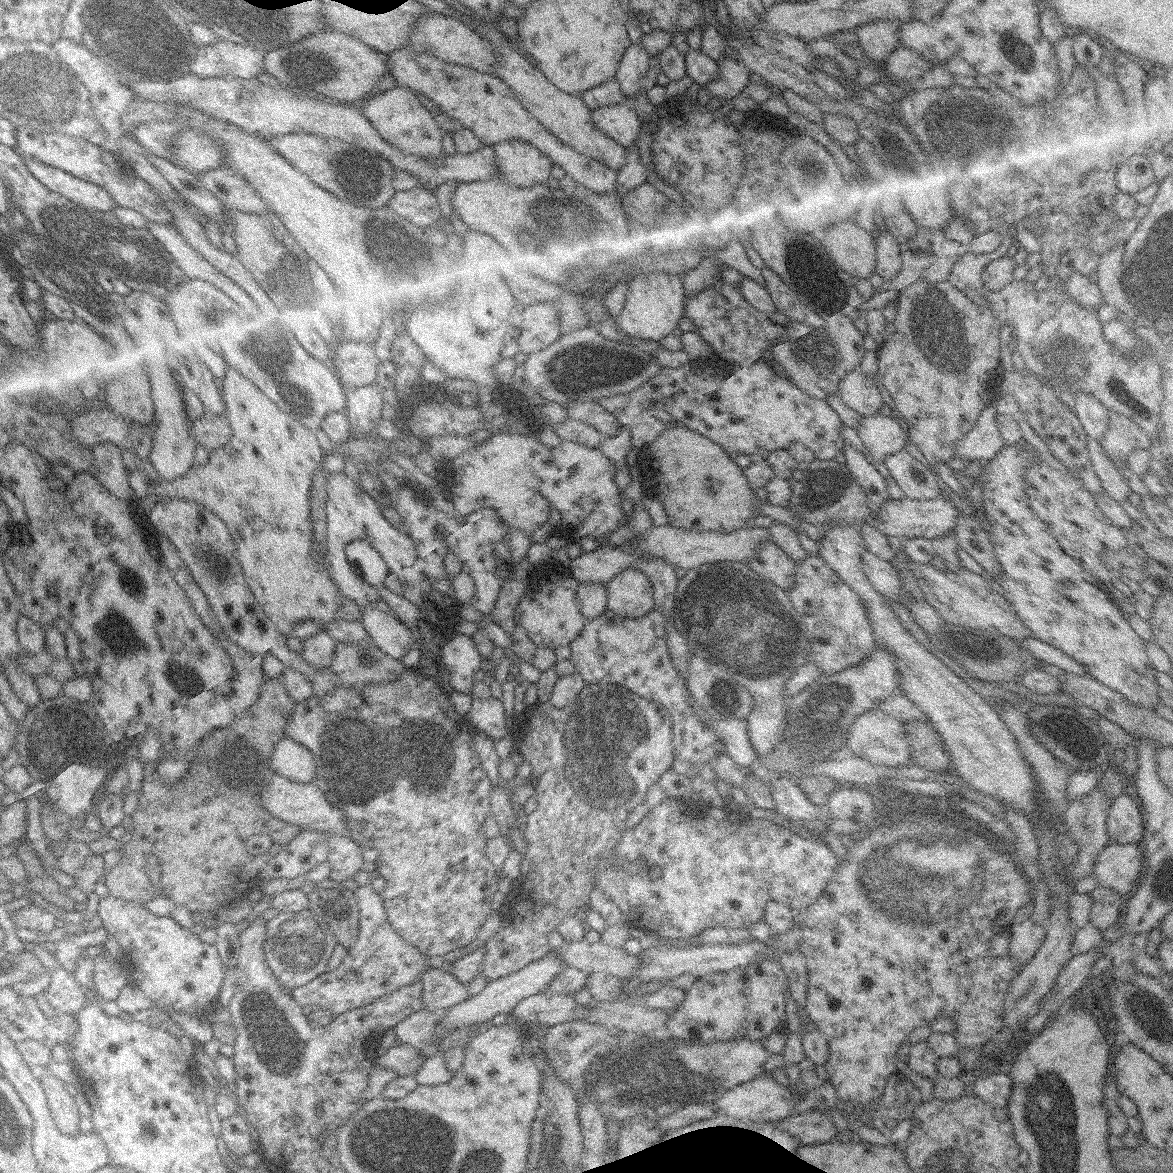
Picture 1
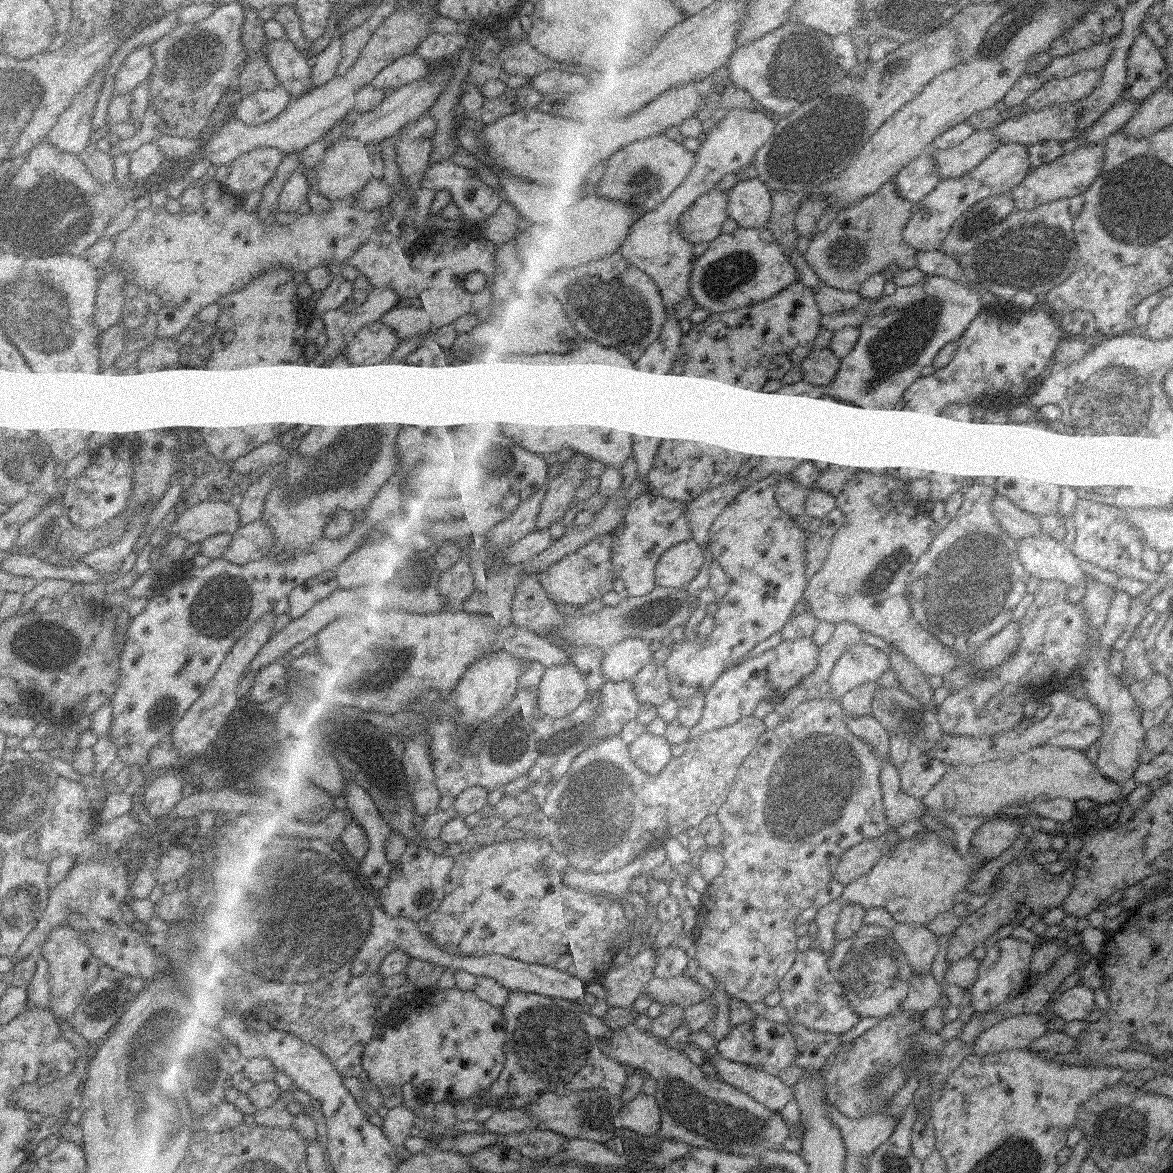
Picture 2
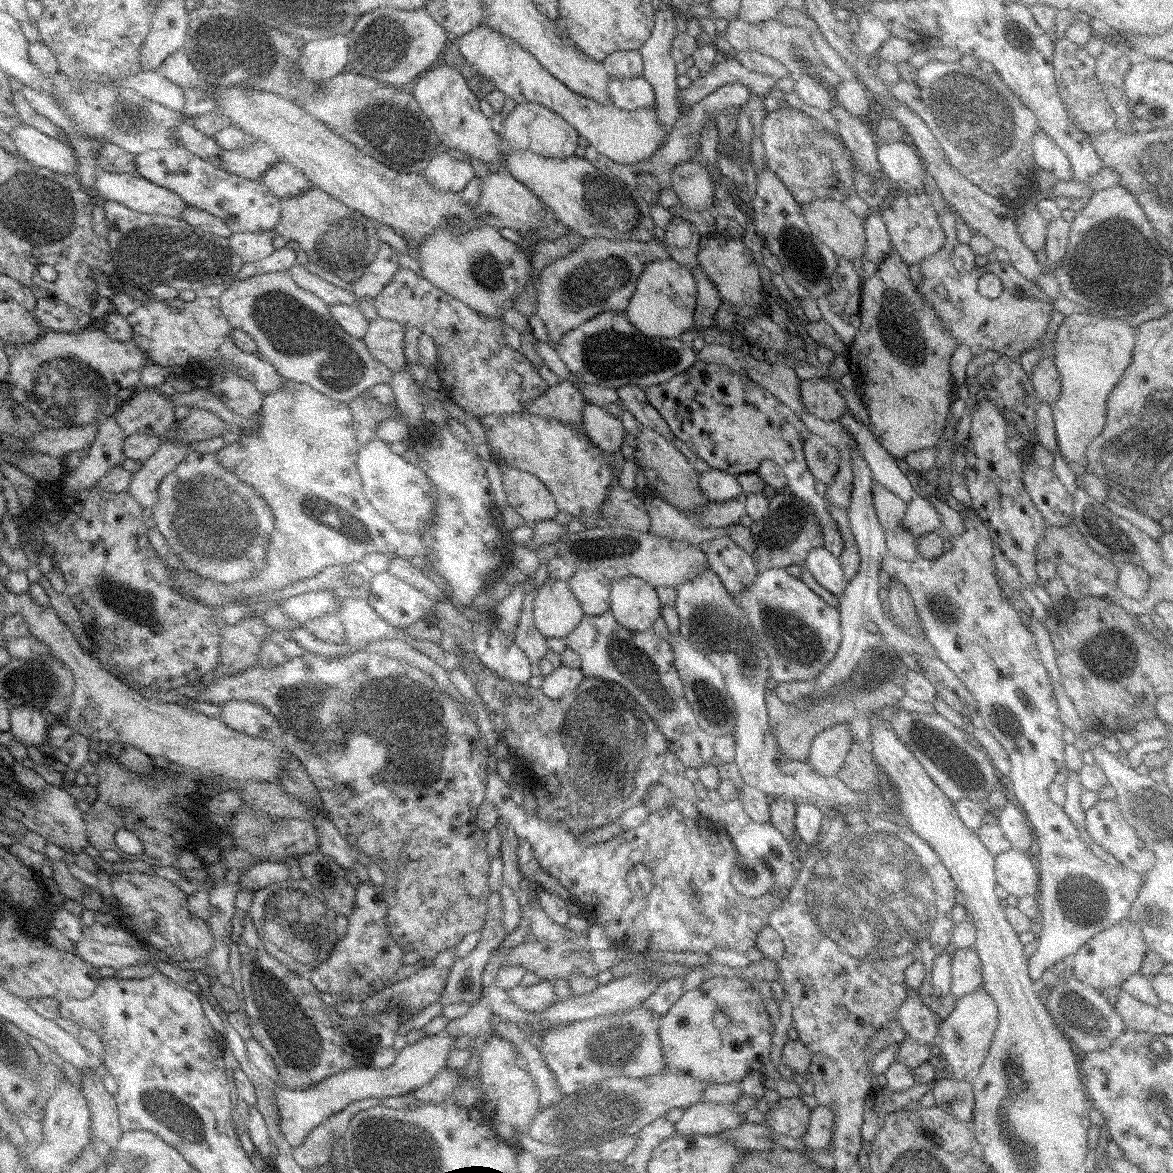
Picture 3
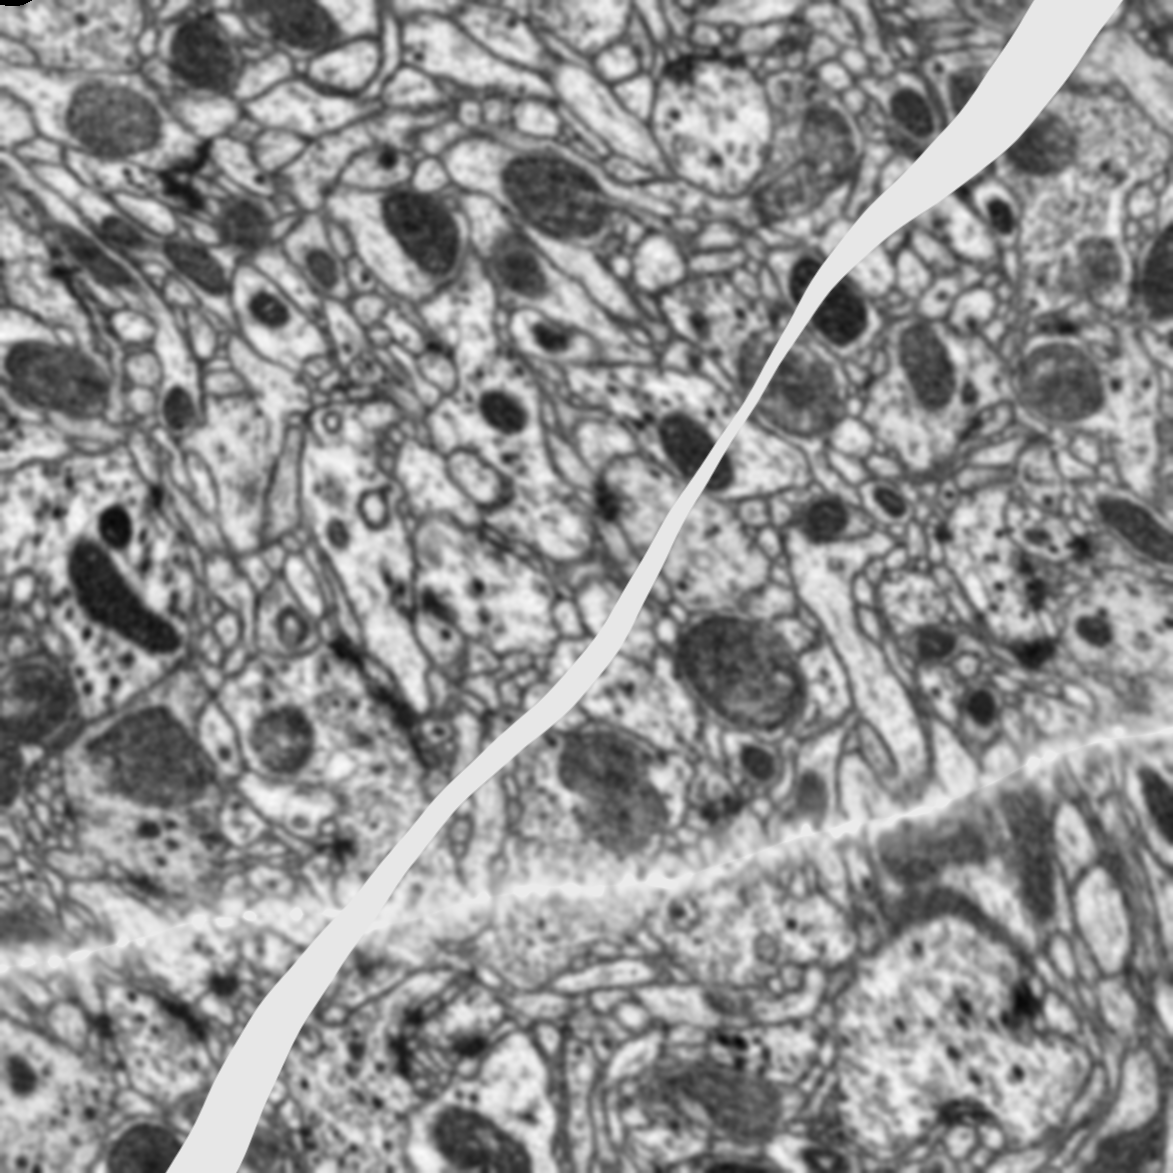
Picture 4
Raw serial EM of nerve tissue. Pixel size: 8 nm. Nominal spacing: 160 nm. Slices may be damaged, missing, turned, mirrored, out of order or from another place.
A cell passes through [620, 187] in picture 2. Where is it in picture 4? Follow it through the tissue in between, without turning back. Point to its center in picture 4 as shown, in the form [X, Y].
[533, 117]

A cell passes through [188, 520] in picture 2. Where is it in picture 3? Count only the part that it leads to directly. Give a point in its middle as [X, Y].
[920, 517]

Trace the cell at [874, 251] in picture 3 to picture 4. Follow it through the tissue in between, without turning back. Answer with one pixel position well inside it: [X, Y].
[914, 280]

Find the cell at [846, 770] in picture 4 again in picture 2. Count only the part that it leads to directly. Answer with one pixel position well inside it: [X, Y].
[317, 767]

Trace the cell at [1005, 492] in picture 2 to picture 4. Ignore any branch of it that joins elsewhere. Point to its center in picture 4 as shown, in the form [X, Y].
[143, 369]

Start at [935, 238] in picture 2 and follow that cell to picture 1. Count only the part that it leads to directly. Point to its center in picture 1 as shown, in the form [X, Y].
[79, 158]

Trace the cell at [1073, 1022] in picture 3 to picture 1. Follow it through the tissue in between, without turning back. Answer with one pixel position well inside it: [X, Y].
[1151, 1021]

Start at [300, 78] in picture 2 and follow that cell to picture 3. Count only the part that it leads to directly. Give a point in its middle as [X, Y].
[985, 130]

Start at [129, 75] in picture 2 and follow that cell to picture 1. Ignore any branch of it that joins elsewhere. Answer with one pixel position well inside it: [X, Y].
[1134, 174]

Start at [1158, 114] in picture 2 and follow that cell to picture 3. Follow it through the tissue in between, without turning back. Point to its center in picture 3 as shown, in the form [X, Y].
[56, 156]

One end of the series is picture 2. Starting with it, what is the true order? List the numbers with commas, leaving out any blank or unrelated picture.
2, 3, 1, 4

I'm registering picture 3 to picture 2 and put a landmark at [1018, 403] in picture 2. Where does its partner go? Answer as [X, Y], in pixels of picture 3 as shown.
[162, 385]

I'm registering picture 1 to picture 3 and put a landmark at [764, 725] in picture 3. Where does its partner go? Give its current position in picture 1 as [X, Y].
[783, 699]

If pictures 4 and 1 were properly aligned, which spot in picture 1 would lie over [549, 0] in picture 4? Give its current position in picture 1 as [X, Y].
[547, 30]

